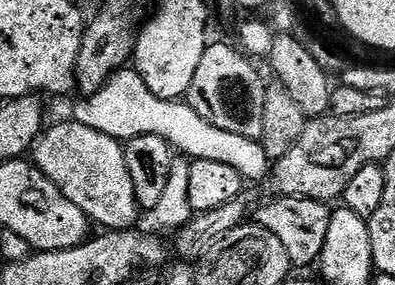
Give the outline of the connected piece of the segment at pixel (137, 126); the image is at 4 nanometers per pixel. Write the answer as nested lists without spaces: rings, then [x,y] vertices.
[[[122,68],[112,75],[103,89],[79,101],[72,115],[74,122],[87,125],[122,143],[139,136],[163,137],[176,152],[182,152],[190,160],[214,161],[231,166],[244,182],[266,180],[270,174],[271,160],[260,140],[216,128],[191,109],[187,101],[156,97],[146,87],[136,68]]]

